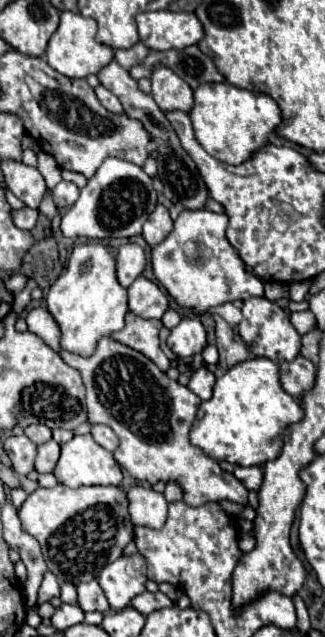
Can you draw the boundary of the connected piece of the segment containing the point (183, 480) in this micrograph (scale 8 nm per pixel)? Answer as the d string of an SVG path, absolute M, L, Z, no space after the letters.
M46 307L28 309L24 319L28 323L28 331L42 337L46 345L64 359L64 363L82 373L88 403L88 421L114 429L120 439L120 445L114 451L114 459L134 479L148 481L150 485L158 481L174 481L184 491L184 503L190 507L222 499L240 503L244 507L248 505L248 489L232 473L222 471L214 459L206 457L198 447L190 443L188 433L196 417L200 397L194 395L186 385L172 381L146 355L114 341L112 337L102 337L90 357L80 357L62 349L60 327Z

